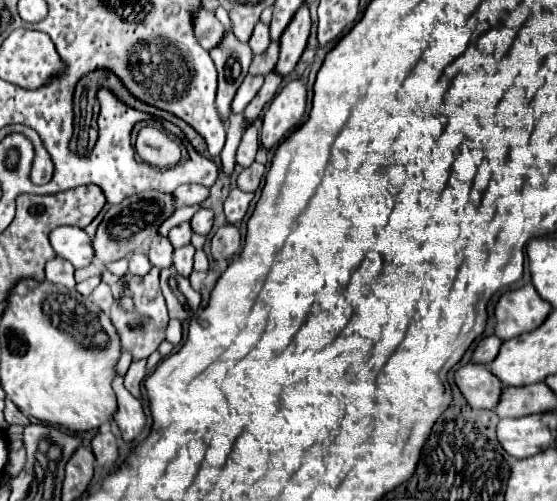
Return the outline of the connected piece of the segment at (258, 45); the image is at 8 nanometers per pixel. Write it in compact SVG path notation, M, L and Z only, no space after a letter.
M258 22L250 38L250 48L254 54L260 54L268 48L268 44L270 44L270 26L264 22Z

